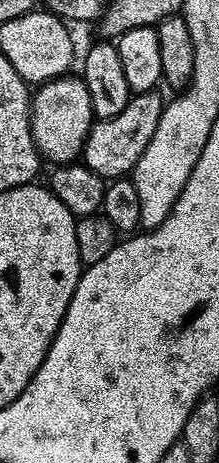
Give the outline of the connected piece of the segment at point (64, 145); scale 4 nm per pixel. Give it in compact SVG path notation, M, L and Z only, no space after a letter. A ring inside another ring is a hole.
M85 79L55 81L44 96L33 101L32 122L36 127L34 146L43 157L54 164L69 165L83 155L86 139L95 123L94 107L90 102L90 92L86 89Z

